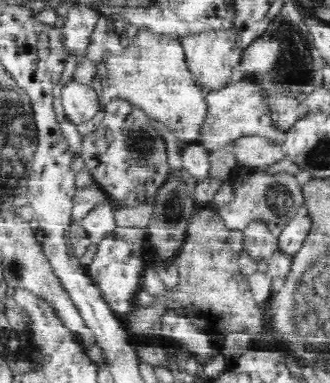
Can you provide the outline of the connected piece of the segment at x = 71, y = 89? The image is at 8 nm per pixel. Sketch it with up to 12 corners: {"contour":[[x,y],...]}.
{"contour":[[75,80],[62,86],[67,120],[89,122],[100,109],[93,87]]}

